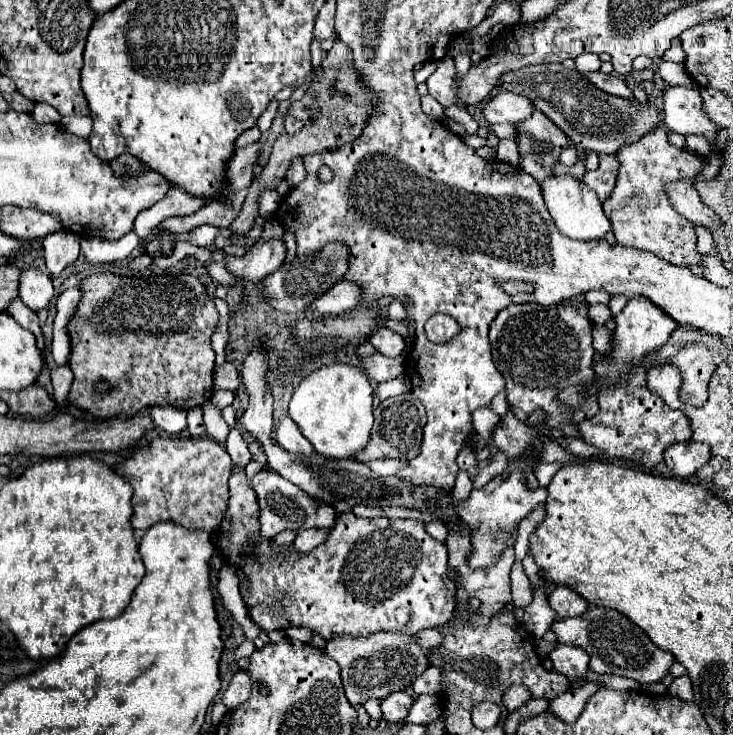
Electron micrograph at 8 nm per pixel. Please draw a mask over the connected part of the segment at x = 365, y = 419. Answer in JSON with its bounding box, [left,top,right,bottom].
[290,364,374,458]

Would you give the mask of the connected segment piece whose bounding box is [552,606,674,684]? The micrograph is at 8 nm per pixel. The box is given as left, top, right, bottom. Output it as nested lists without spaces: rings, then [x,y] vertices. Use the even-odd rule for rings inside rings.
[[[592,606],[582,616],[564,618],[554,622],[552,626],[558,642],[580,646],[590,654],[590,670],[596,674],[616,674],[632,678],[640,684],[660,682],[668,668],[674,662],[674,656],[666,650],[660,650],[636,624],[632,624],[624,614],[612,608],[596,608]]]

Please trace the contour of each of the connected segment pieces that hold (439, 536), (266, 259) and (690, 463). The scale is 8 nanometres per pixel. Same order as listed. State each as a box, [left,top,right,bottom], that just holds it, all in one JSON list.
[[426,520,446,542],[226,240,286,282],[664,440,712,478]]

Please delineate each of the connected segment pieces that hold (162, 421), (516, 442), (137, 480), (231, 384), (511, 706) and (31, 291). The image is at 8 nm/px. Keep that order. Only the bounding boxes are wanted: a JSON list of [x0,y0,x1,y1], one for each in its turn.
[[148,406,186,434],[492,412,534,458],[118,438,232,532],[214,362,242,392],[502,686,532,712],[18,266,54,310]]

